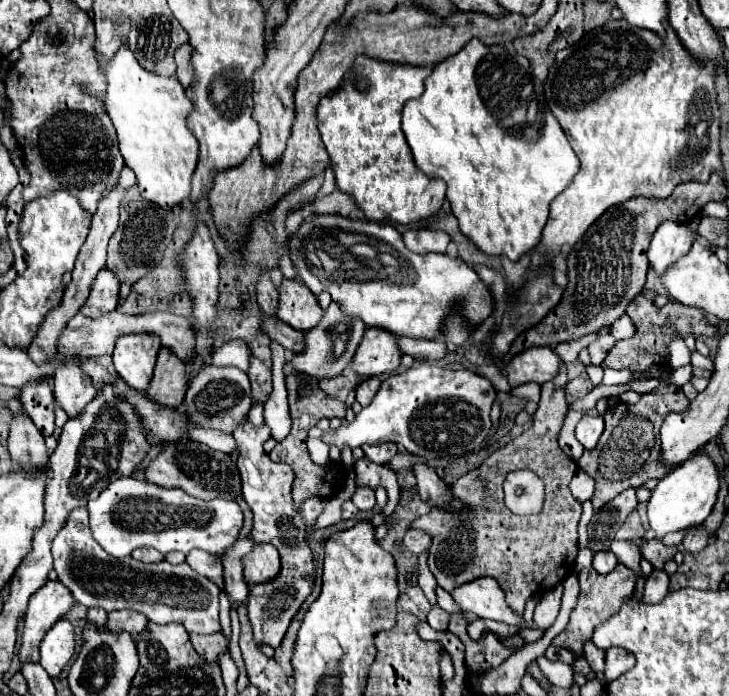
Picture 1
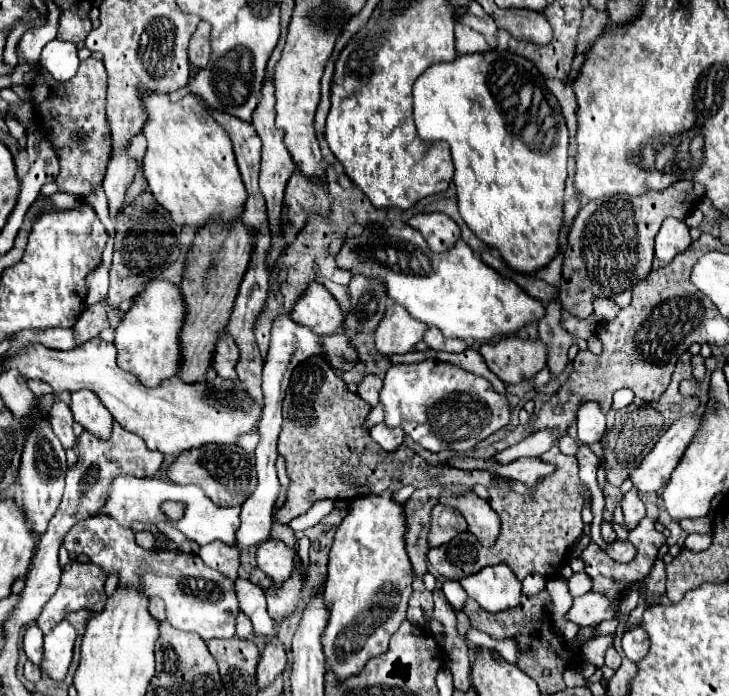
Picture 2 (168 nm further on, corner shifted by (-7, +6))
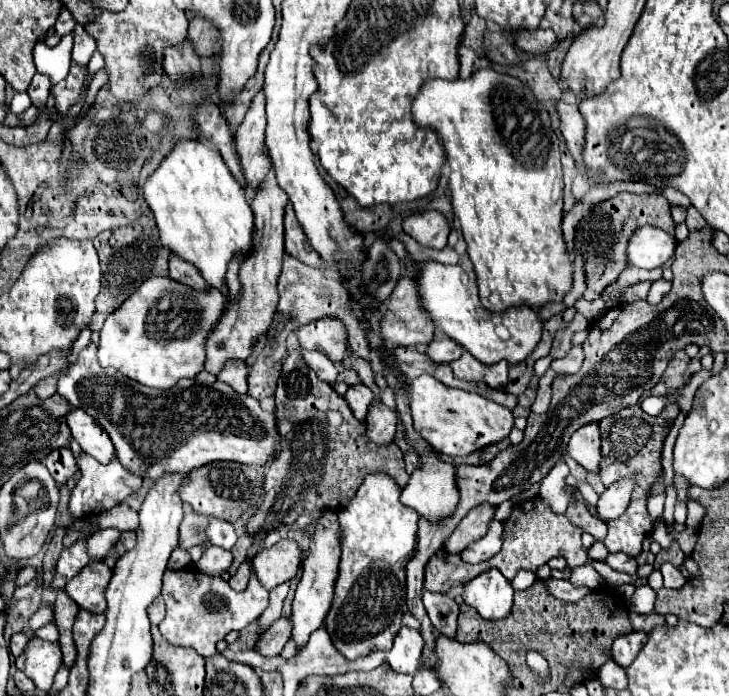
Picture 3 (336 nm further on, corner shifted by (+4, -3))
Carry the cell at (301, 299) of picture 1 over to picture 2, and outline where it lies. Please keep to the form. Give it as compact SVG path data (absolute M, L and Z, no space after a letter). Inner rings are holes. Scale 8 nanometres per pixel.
M312 282L306 294L296 302L292 310L292 320L296 324L308 326L320 336L330 336L340 332L344 314L336 298L318 282Z

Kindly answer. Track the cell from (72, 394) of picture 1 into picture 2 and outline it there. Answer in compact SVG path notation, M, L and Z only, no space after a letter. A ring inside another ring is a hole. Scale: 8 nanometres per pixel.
M90 390L72 392L70 396L70 410L74 414L74 420L82 424L90 434L94 434L100 440L108 440L112 434L112 414L100 404L98 396Z

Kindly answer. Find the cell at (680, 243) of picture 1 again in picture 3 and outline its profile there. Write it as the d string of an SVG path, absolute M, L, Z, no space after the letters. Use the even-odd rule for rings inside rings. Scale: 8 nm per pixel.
M641 227L629 239L629 263L641 269L663 267L675 253L677 241L673 235L657 227Z

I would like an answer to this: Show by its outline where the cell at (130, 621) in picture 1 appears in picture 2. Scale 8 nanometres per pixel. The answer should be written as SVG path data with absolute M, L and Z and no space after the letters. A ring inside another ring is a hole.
M152 598L152 600L150 600L150 614L152 614L158 622L162 622L162 620L166 618L166 606L164 606L164 600L162 600L162 598Z

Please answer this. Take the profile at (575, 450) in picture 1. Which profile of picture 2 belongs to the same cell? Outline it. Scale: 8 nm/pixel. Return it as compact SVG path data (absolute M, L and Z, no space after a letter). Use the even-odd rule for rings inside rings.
M564 436L564 438L558 442L558 448L560 448L560 452L566 454L566 456L576 456L576 452L578 452L576 440L570 438L570 436Z

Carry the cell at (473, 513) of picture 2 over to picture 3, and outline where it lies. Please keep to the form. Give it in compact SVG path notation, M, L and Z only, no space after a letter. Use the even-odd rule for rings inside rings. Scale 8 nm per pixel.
M491 521L487 535L481 537L479 541L473 541L469 547L461 551L461 559L467 563L481 563L491 559L495 553L499 553L503 541L503 525L499 521Z

